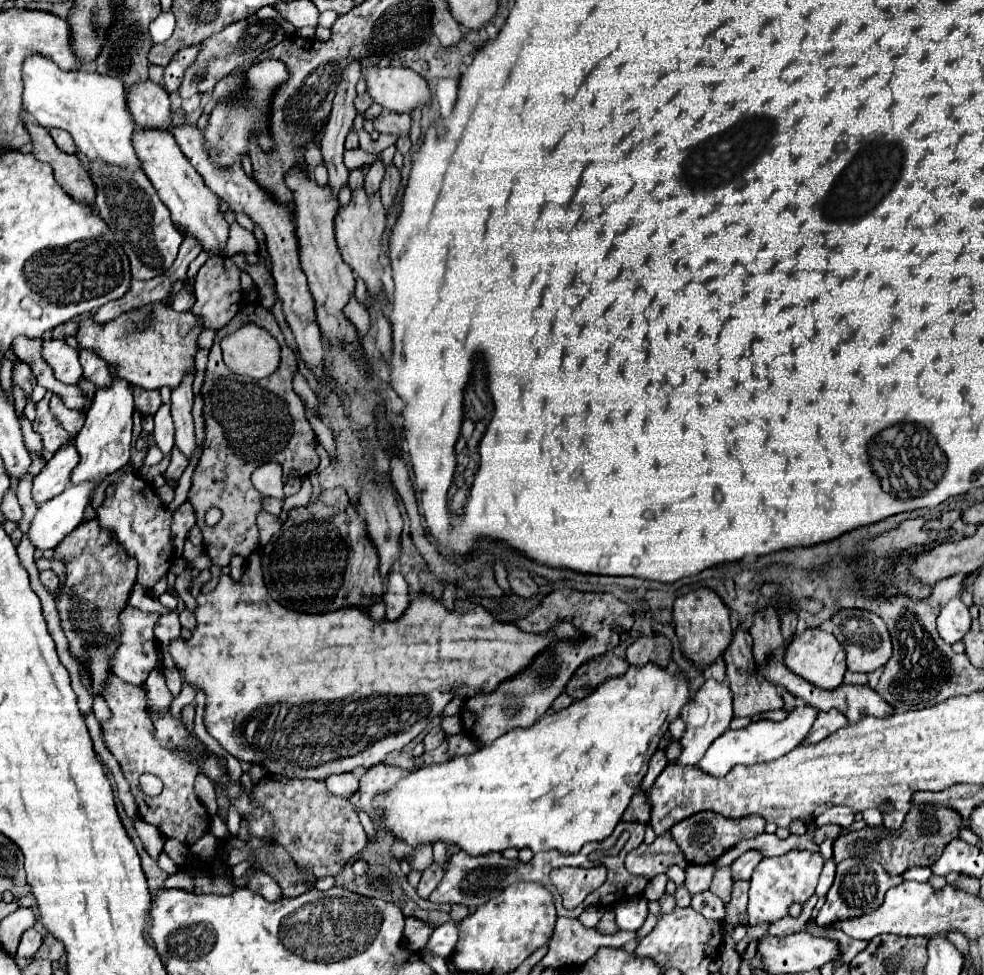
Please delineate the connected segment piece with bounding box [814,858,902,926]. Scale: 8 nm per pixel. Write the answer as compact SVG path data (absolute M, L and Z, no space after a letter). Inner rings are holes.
M848 858L838 864L836 880L826 896L826 904L820 908L814 922L818 926L832 926L836 924L836 920L856 918L856 916L874 912L884 902L884 894L888 892L888 888L898 886L900 882L902 882L902 876L888 876L886 870L876 862L862 862L858 858Z

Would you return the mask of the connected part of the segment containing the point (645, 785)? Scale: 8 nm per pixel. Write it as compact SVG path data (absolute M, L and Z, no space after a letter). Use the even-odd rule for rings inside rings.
M660 748L654 756L652 756L652 760L650 760L650 768L648 768L648 772L646 772L646 776L644 776L644 780L642 780L642 790L648 790L652 784L654 784L654 780L656 780L656 776L666 768L666 764L668 764L668 758L666 758L666 750L664 748Z

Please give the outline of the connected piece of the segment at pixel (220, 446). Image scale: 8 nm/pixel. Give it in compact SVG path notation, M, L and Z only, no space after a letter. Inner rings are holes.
M260 304L242 306L236 318L228 326L220 328L214 338L202 386L206 448L192 476L188 500L192 500L198 518L196 524L204 534L204 550L216 566L228 566L230 558L236 554L246 558L254 550L254 540L258 540L258 536L252 536L252 524L256 524L256 516L262 512L262 502L266 496L252 486L252 470L260 468L266 462L276 462L284 470L282 480L288 482L290 472L304 476L304 470L314 470L318 466L318 456L314 452L314 432L306 420L302 400L292 390L292 376L296 368L298 360L286 346L280 326L276 324L272 312L260 308ZM244 322L254 322L260 328L268 330L282 348L278 370L264 380L238 376L222 360L220 340L226 334L232 334L232 330L238 330ZM212 506L222 510L222 520L214 528L204 524L204 514Z

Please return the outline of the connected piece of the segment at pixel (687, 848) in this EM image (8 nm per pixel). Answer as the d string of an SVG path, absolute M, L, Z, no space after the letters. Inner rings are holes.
M698 812L698 814L692 814L692 816L676 822L670 832L690 864L712 864L722 856L722 852L728 852L740 840L760 836L764 832L764 826L766 826L766 822L760 816L746 816L746 818L730 820L716 812Z

